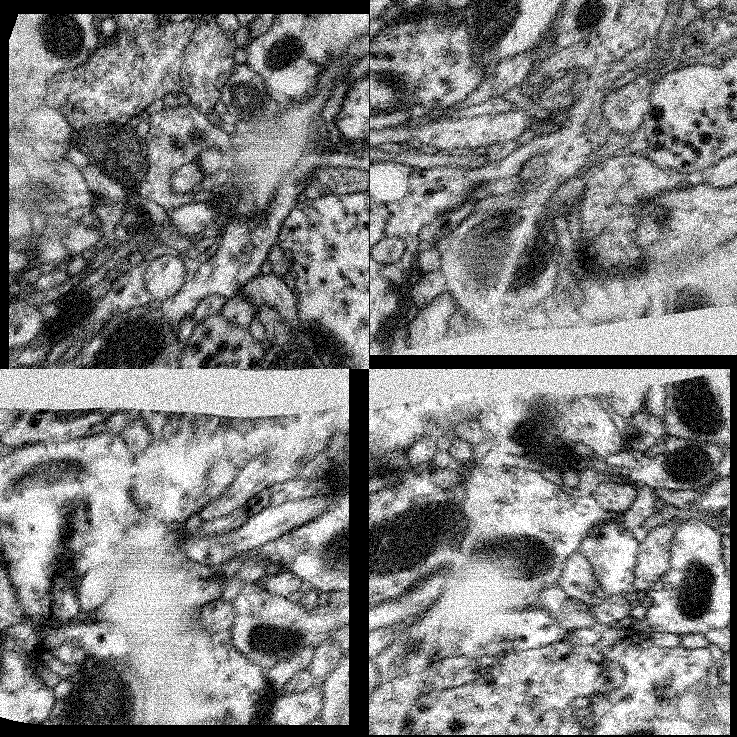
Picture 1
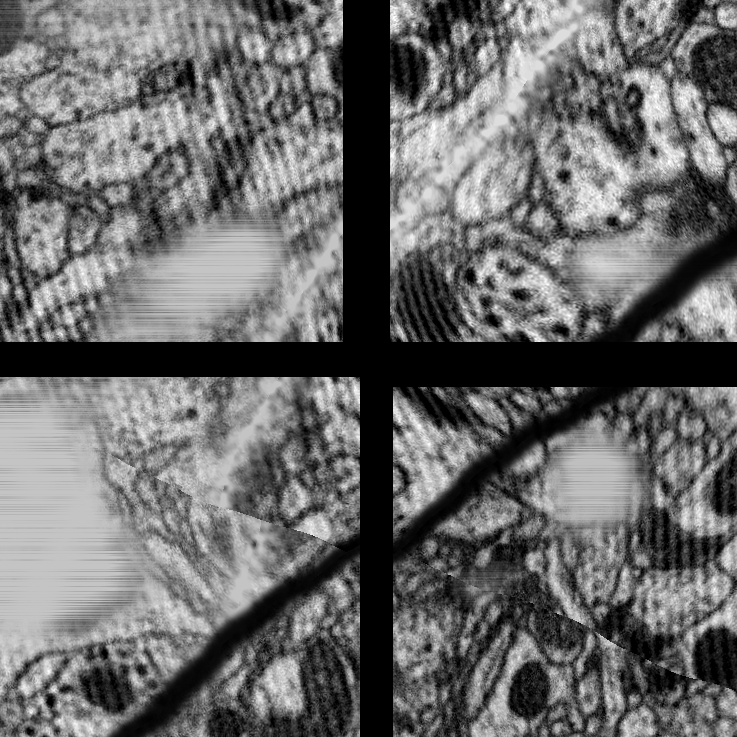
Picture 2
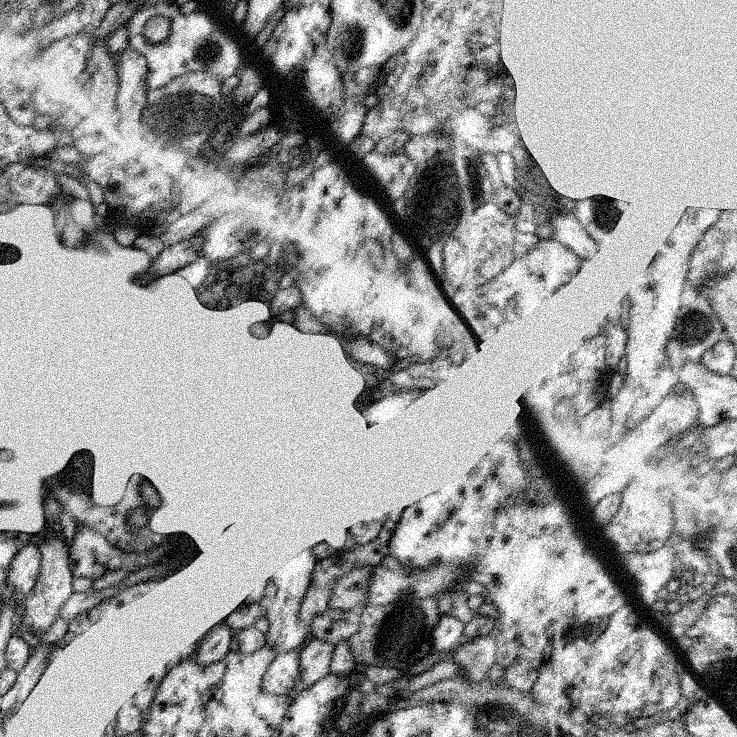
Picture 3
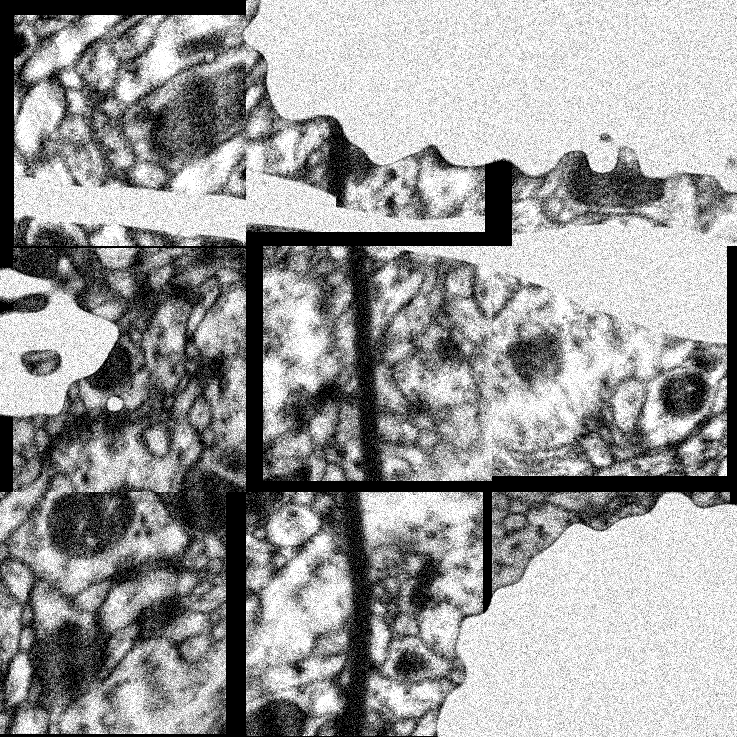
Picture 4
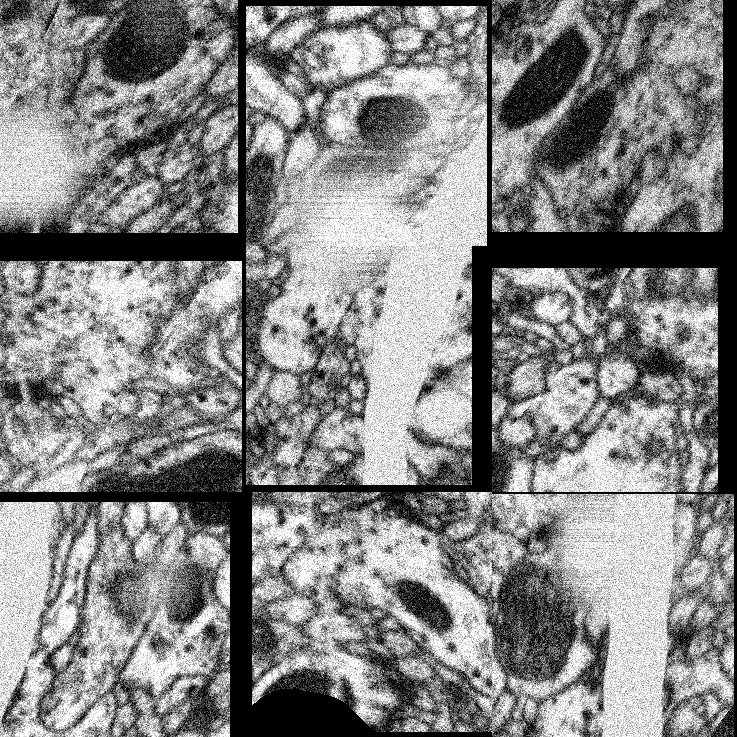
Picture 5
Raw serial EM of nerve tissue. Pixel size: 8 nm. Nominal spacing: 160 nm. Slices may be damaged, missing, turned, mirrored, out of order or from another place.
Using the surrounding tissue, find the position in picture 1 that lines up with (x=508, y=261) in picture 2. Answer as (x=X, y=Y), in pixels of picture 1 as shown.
(x=166, y=432)

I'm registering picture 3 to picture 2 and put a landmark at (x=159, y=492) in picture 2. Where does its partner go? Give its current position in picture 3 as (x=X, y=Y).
(x=546, y=252)

